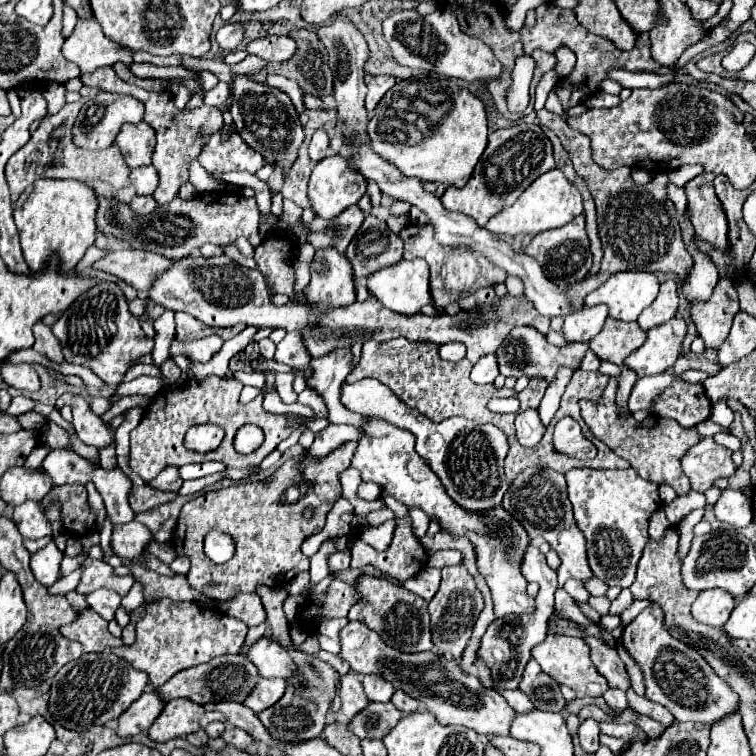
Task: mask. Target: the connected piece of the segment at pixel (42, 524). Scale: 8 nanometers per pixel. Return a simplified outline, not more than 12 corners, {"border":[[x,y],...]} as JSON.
{"border":[[27,500],[13,512],[23,538],[51,534],[39,502]]}

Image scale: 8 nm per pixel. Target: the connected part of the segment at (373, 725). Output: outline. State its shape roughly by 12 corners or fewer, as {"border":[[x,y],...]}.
{"border":[[369,702],[347,724],[359,738],[383,738],[405,714]]}

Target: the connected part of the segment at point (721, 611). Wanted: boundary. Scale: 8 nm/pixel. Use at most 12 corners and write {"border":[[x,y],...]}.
{"border":[[721,588],[703,590],[693,602],[697,622],[721,628],[735,598]]}

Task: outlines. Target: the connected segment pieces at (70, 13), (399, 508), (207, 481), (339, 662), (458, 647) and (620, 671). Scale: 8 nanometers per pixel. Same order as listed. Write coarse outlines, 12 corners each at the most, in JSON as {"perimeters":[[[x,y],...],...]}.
{"perimeters":[[[63,4],[63,36],[73,32],[75,10]],[[383,488],[381,497],[395,517],[409,516],[408,508],[397,502]],[[223,472],[185,480],[179,494],[197,494],[199,490],[223,480]],[[320,650],[316,657],[333,666],[340,676],[350,670],[338,655]],[[463,564],[429,602],[433,646],[461,658],[483,598]],[[583,636],[593,664],[609,686],[629,686],[625,664],[615,648],[595,636]]]}

